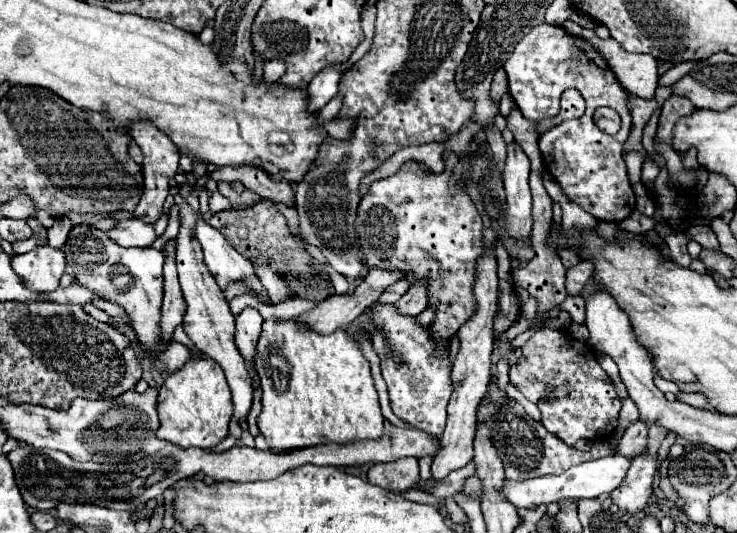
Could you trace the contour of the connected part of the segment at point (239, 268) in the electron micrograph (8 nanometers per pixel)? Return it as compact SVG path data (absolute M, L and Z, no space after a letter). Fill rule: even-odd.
M197 219L195 239L201 243L203 261L221 289L225 289L231 281L245 281L251 289L263 293L263 285L259 285L259 279L255 277L251 261L237 253L219 229L211 227L203 219Z

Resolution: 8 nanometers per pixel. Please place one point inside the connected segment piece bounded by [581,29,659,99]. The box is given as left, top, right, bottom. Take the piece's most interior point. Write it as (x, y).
(637, 72)

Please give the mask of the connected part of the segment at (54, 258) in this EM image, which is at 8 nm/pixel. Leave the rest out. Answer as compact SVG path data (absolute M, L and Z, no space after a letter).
M39 245L29 253L15 255L11 261L15 273L33 291L53 291L59 287L59 279L65 273L65 253L61 249Z

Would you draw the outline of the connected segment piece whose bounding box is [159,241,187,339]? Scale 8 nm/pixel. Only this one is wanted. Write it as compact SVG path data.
M167 241L167 245L165 245L165 269L163 269L163 273L165 273L165 297L163 297L163 307L161 307L159 329L161 329L163 339L171 339L175 327L181 325L185 309L187 309L179 281L177 281L175 245L171 241Z

